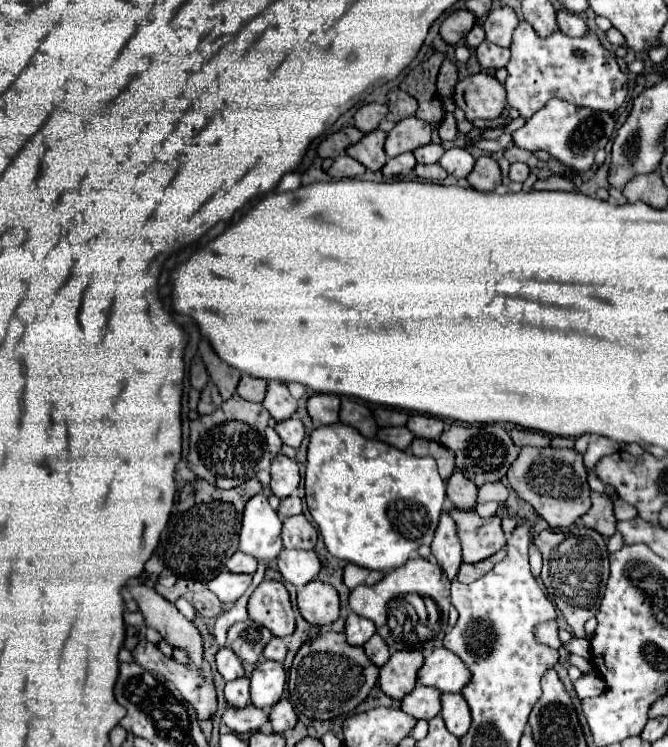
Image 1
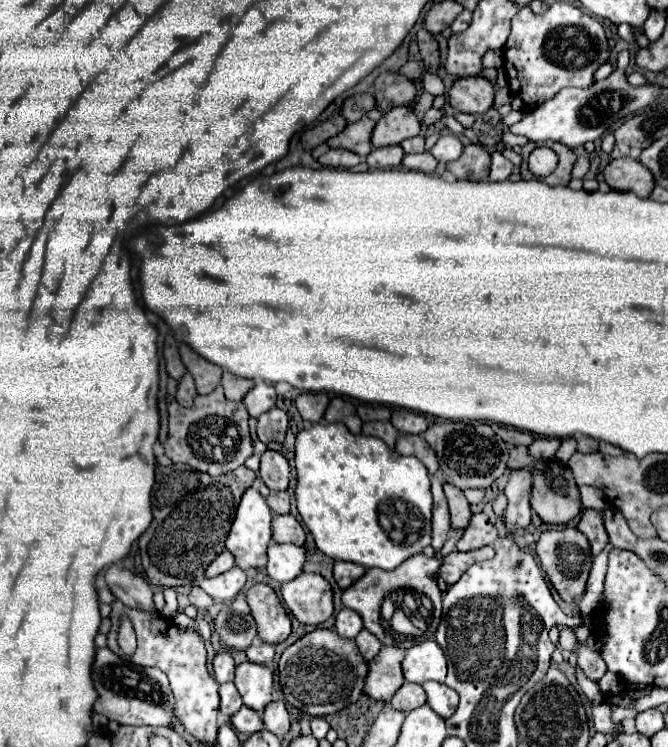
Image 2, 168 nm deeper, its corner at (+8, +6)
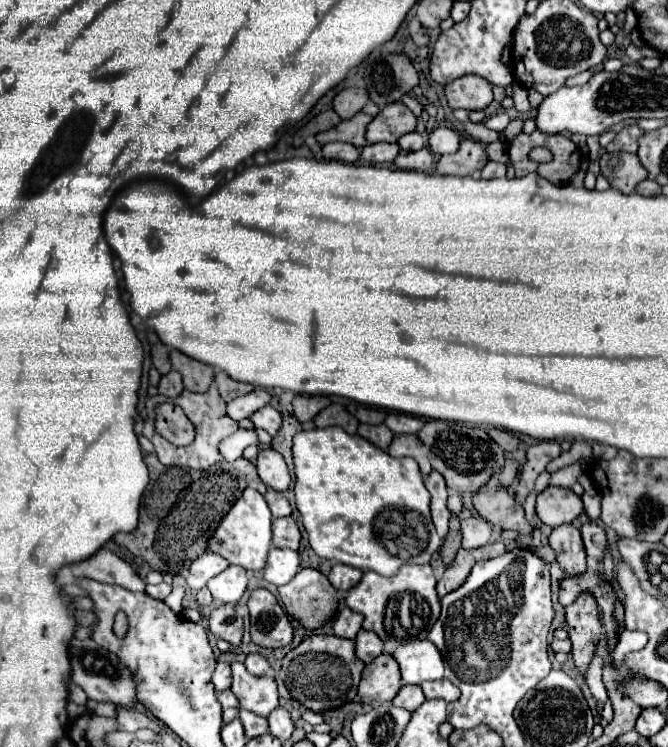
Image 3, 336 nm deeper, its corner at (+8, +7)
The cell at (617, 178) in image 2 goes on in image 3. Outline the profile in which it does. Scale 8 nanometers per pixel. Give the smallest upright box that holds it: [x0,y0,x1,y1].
[599,153,647,193]

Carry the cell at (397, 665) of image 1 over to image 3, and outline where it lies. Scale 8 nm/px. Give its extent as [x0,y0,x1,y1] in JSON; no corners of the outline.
[359,653,401,703]

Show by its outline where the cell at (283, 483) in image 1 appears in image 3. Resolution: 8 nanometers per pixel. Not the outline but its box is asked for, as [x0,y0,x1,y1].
[257,449,291,491]

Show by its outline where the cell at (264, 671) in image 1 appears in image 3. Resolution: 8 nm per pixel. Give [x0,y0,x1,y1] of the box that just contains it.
[231,663,277,717]

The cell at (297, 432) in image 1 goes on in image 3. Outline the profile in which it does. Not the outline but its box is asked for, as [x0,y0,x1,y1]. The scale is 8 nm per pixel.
[251,405,281,437]

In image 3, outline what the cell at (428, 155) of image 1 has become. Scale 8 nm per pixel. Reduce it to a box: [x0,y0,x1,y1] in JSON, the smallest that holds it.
[399,131,425,151]

